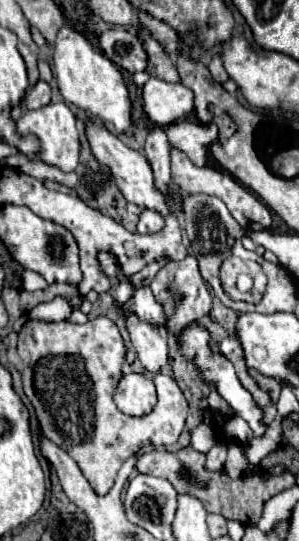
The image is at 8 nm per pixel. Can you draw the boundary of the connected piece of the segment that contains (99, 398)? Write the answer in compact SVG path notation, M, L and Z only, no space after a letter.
M99 316L95 320L89 320L87 324L73 324L69 320L63 320L63 322L27 320L19 332L17 350L23 360L23 368L21 368L23 390L35 408L43 436L55 442L61 450L65 450L79 464L81 472L85 474L89 484L99 494L109 492L113 488L117 472L127 458L131 458L133 454L139 454L143 446L169 446L177 442L179 434L185 428L187 400L183 392L179 390L179 386L175 384L175 380L165 374L155 376L159 400L151 414L133 418L133 416L123 414L115 406L113 392L117 388L117 382L121 380L123 340L121 340L117 326L109 318Z

